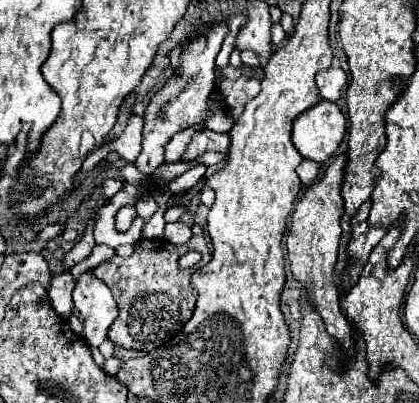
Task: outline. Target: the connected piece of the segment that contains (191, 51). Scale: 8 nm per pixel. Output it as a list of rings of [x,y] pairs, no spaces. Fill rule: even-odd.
[[[217,17],[213,23],[205,23],[199,25],[199,29],[189,29],[187,39],[181,43],[183,51],[181,51],[181,65],[171,73],[171,77],[167,79],[167,83],[163,85],[161,91],[157,91],[147,109],[145,109],[145,127],[143,127],[143,143],[141,143],[141,153],[135,159],[135,165],[141,173],[151,175],[165,159],[163,159],[163,147],[167,145],[167,141],[181,129],[187,129],[195,123],[205,123],[207,129],[213,131],[229,131],[233,127],[233,119],[219,111],[213,117],[209,117],[209,109],[207,109],[207,99],[213,91],[213,67],[215,67],[215,57],[223,45],[223,39],[227,37],[229,27],[227,27],[227,19],[225,17]]]

